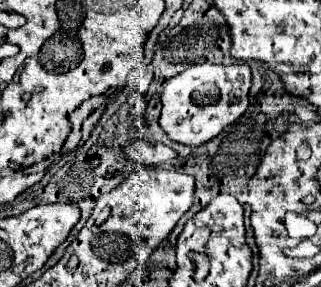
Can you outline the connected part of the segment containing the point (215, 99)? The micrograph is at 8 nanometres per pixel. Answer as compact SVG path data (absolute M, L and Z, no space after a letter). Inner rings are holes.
M246 63L190 65L164 85L160 94L162 110L159 124L172 141L200 147L244 115L249 106L250 83L252 75Z

